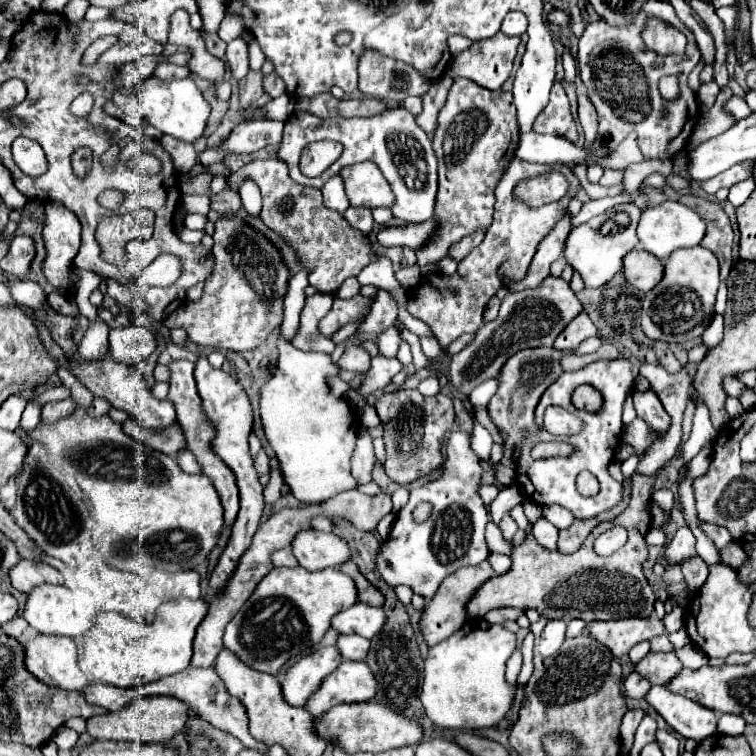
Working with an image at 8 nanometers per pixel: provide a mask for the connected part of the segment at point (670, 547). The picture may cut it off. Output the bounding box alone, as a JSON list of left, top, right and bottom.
[664,527,696,565]

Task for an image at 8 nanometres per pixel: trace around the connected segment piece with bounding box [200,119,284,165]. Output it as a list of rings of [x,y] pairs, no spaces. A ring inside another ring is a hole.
[[[242,121],[218,149],[204,149],[200,153],[200,163],[210,165],[222,159],[224,153],[252,153],[266,145],[278,145],[282,139],[282,129],[282,121]]]

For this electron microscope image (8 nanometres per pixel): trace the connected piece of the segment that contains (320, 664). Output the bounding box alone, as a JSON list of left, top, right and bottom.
[282,647,342,707]

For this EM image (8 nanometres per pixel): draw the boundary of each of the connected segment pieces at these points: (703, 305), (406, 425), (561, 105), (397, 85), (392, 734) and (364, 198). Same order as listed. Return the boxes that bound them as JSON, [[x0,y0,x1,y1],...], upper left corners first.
[[642,247,720,343],[376,389,456,485],[532,81,578,143],[358,51,430,103],[314,703,422,753],[340,161,394,207]]

